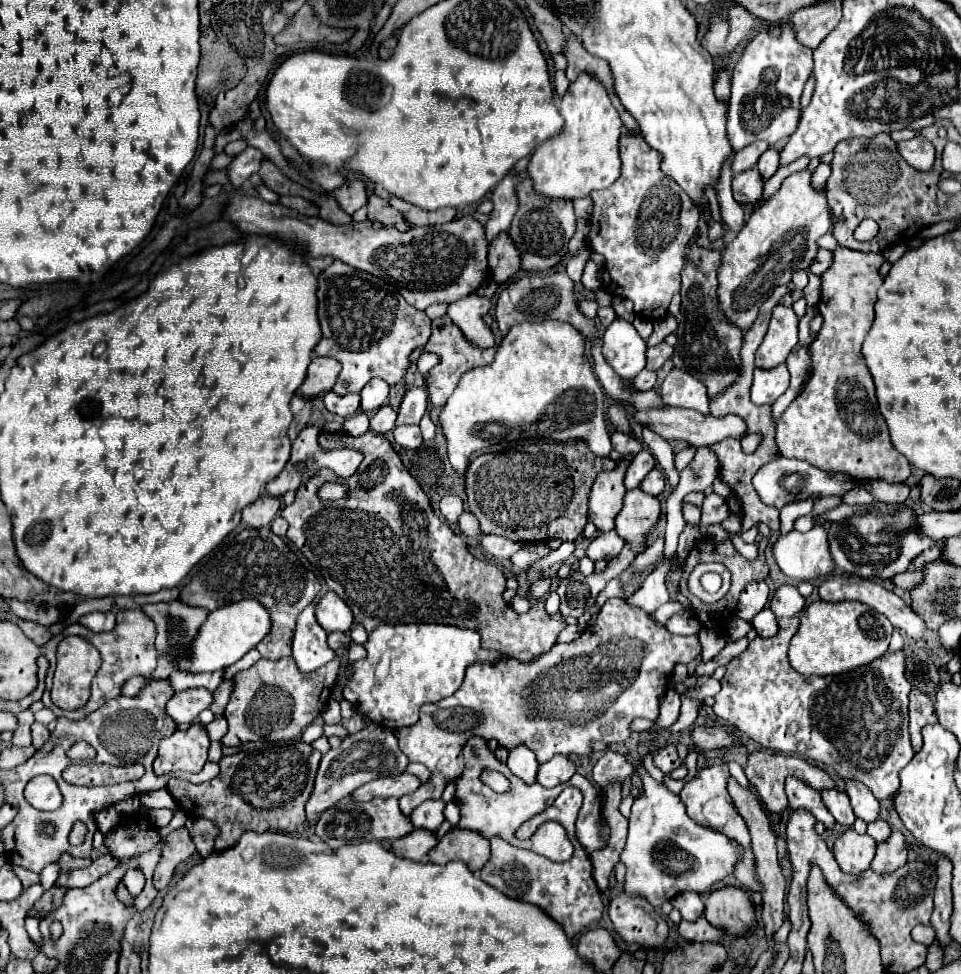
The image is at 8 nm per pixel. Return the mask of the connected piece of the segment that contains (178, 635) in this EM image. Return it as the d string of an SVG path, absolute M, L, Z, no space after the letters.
M181 601L145 605L143 611L157 625L157 643L155 645L157 645L157 653L159 653L159 665L157 665L157 669L155 669L155 673L151 677L147 677L147 679L133 677L131 681L127 681L125 687L123 687L123 695L127 695L127 697L131 697L133 693L137 695L141 691L141 687L147 685L151 679L167 679L173 671L177 671L177 667L173 667L173 663L169 663L167 655L185 655L185 651L189 651L189 643L193 643L193 639L197 637L199 627L201 627L201 623L209 615L209 611L205 611L205 607L185 607L185 603L181 603Z

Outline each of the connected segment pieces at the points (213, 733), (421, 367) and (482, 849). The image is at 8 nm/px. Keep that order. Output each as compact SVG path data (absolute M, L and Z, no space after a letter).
M217 717L211 725L207 725L207 733L209 733L211 741L221 741L225 731L227 731L227 721L223 717Z
M423 353L423 357L419 358L417 362L417 367L420 374L423 376L427 373L432 367L439 363L439 357L435 353Z
M459 827L443 835L439 839L439 845L433 847L427 855L431 863L439 863L439 865L445 865L453 859L461 859L463 863L469 865L469 869L475 875L481 871L481 867L485 867L489 857L491 857L489 841L475 831L467 831Z

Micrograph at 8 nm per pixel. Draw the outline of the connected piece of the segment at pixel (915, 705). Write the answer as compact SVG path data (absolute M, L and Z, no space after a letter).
M913 689L909 695L911 703L909 703L909 731L911 731L911 745L913 751L921 749L923 737L921 737L921 729L925 725L935 725L937 723L937 713L933 711L933 699L923 695L919 689Z

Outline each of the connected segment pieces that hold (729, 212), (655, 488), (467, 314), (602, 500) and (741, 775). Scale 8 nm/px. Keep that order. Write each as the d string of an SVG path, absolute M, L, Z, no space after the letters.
M725 163L723 171L721 171L721 179L719 179L719 187L717 187L717 199L721 205L721 217L723 221L729 225L729 231L737 233L743 225L743 209L741 205L733 199L731 193L731 163Z
M653 469L639 485L641 491L645 491L649 495L655 495L655 497L663 491L663 487L665 487L665 477L663 477L663 473L659 469Z
M473 293L461 301L449 303L447 315L461 327L461 331L473 345L487 349L493 347L495 343L491 329L483 323L483 317L489 313L489 309L491 309L491 297Z
M625 455L617 467L609 473L597 475L591 495L589 495L589 521L597 525L597 531L607 533L615 527L615 517L623 507L623 495L625 495L625 471L629 467L629 461L633 455Z
M727 761L726 764L728 765L731 776L738 782L738 784L743 788L750 789L751 784L747 779L744 770L736 762Z

